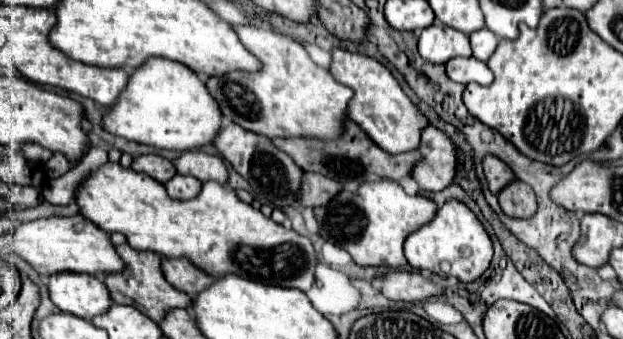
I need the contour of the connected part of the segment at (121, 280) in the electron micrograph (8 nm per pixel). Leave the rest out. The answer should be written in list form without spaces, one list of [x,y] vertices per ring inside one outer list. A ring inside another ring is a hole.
[[[120,244],[114,246],[118,256],[124,262],[124,268],[120,272],[112,272],[104,276],[104,284],[110,292],[110,298],[116,304],[130,304],[136,306],[142,314],[146,314],[148,318],[160,322],[162,316],[166,314],[166,310],[170,308],[186,308],[190,306],[190,296],[178,288],[174,288],[172,284],[166,282],[162,270],[160,270],[160,256],[154,252],[142,252],[142,250],[134,250],[128,244]]]

